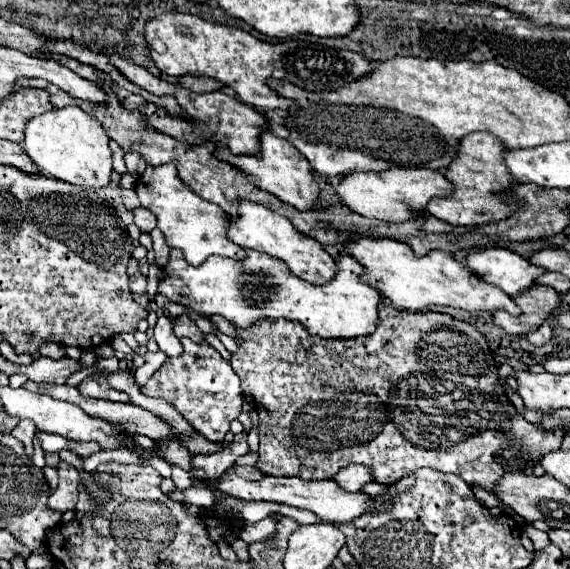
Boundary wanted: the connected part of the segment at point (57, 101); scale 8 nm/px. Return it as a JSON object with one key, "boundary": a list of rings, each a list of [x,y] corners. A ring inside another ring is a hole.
{"boundary":[[[23,80],[23,86],[35,86],[35,88],[43,88],[47,92],[51,92],[51,104],[53,108],[65,108],[71,106],[71,96],[67,92],[63,92],[61,88],[47,84],[45,80]]]}

